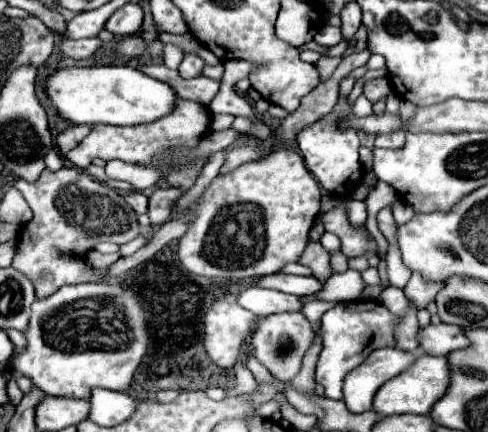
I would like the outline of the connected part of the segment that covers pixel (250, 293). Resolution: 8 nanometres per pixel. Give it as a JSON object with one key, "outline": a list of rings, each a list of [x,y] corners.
{"outline":[[[251,286],[239,294],[239,304],[257,316],[271,316],[281,312],[301,312],[303,300],[299,296],[283,294],[277,290],[267,290]]]}

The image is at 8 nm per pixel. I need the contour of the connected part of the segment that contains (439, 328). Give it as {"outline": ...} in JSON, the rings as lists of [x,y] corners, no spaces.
{"outline":[[[429,324],[421,328],[419,332],[419,350],[431,356],[447,356],[455,350],[463,350],[467,344],[471,346],[469,338],[463,334],[461,326],[451,326],[451,324]]]}

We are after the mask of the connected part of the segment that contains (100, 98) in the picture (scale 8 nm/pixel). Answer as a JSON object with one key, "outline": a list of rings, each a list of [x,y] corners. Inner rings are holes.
{"outline":[[[91,66],[91,68],[61,68],[51,74],[47,80],[47,96],[51,98],[53,108],[73,124],[113,124],[113,126],[137,126],[155,122],[155,118],[163,118],[171,114],[179,96],[171,86],[161,80],[155,80],[131,66]]]}

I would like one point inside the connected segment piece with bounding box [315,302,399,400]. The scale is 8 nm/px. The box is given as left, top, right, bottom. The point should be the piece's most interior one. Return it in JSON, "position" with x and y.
{"position":[352,330]}

